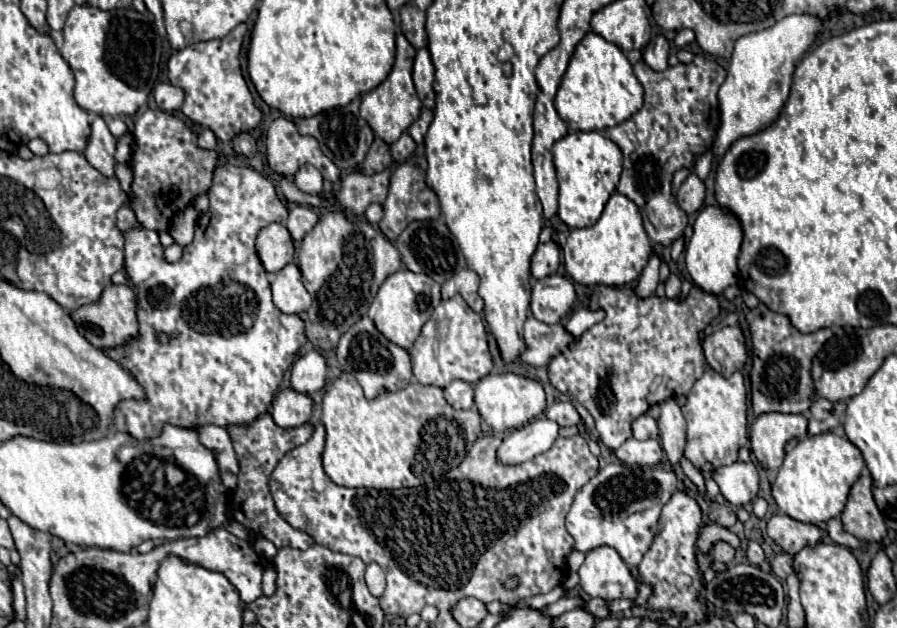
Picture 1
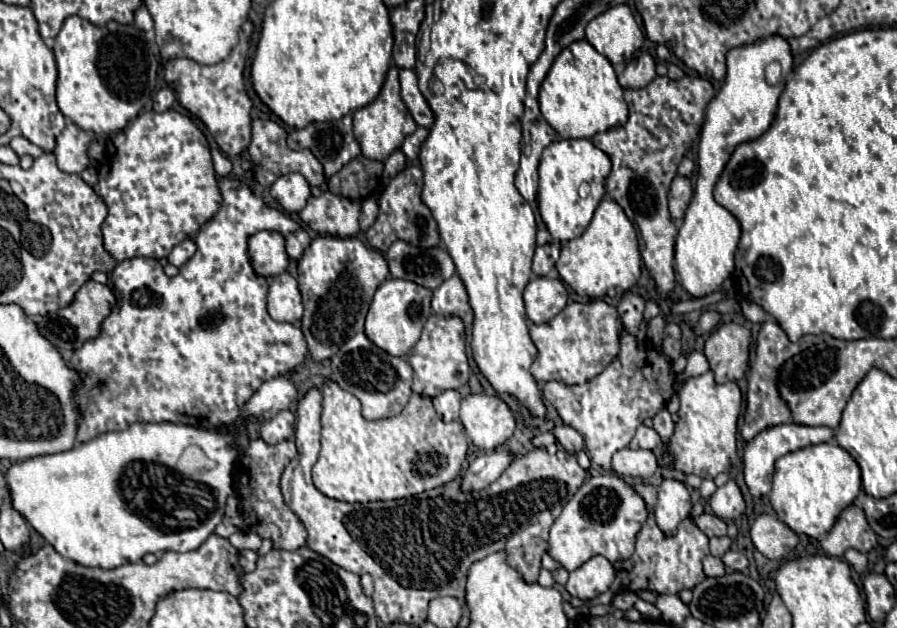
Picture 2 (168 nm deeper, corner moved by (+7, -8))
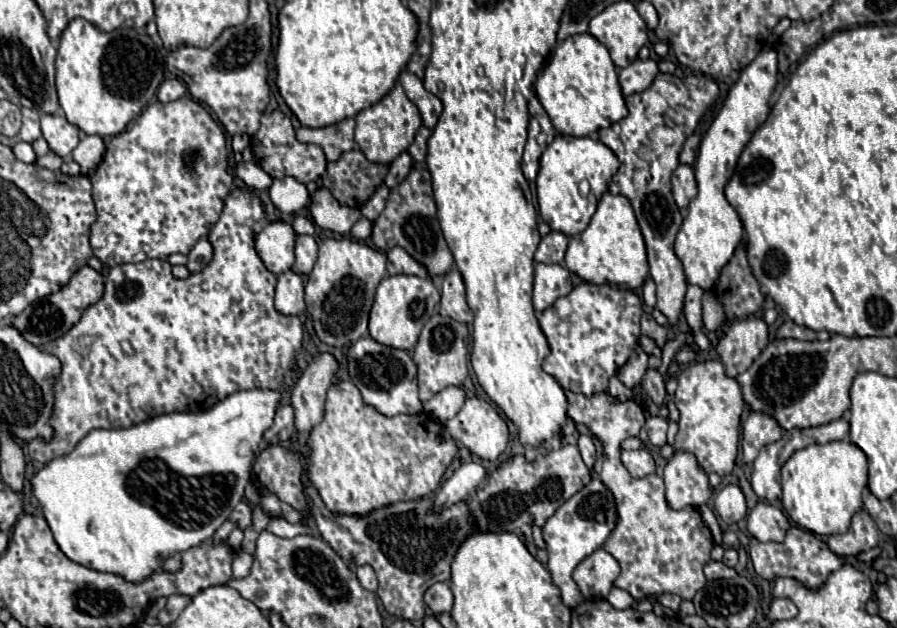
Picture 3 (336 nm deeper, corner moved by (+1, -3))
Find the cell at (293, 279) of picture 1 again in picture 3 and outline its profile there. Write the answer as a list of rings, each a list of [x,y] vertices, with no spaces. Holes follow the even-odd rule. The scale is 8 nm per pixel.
[[[287,271],[277,277],[275,309],[283,315],[301,315],[305,311],[303,279],[295,271]]]

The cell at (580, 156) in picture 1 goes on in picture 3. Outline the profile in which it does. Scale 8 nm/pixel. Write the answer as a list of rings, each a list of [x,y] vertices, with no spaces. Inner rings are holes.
[[[557,135],[541,153],[539,173],[535,179],[537,203],[543,221],[553,231],[567,233],[569,237],[581,233],[589,225],[599,197],[607,191],[615,169],[619,169],[619,159],[601,141],[591,137]]]

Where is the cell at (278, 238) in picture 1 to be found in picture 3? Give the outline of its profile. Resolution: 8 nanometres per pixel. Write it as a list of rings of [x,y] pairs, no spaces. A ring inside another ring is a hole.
[[[285,221],[269,223],[255,241],[257,253],[261,261],[271,269],[271,273],[279,275],[293,267],[295,263],[295,231]]]

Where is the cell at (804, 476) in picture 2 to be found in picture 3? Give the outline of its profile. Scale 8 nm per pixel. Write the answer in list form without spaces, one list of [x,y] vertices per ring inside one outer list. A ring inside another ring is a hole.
[[[849,441],[809,445],[789,457],[781,469],[783,507],[799,527],[817,535],[845,533],[851,517],[861,509],[861,493],[868,483],[868,461]]]

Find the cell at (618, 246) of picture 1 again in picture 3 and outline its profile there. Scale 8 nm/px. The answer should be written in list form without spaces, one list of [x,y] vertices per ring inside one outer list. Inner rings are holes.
[[[609,191],[603,193],[589,227],[583,233],[571,237],[565,253],[565,265],[583,281],[591,281],[597,285],[613,283],[627,289],[637,289],[645,283],[649,275],[645,241],[637,225],[633,207],[625,195],[613,195]]]

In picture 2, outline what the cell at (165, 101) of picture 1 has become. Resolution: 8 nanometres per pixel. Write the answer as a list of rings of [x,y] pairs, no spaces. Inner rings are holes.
[[[161,88],[153,98],[153,108],[155,108],[155,112],[165,112],[173,106],[173,102],[175,102],[173,90],[171,88]]]

